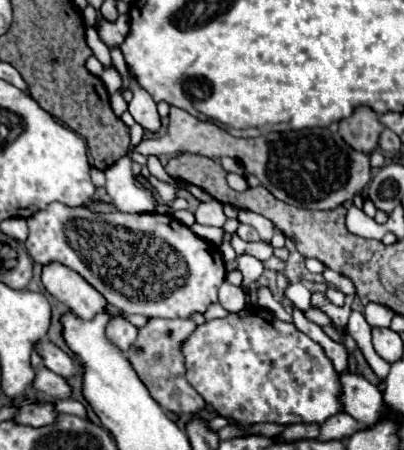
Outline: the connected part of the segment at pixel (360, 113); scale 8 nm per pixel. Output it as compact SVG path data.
M357 107L351 117L339 121L339 133L345 137L345 141L361 151L371 153L377 145L379 133L383 131L383 125L379 121L379 115L371 107Z

